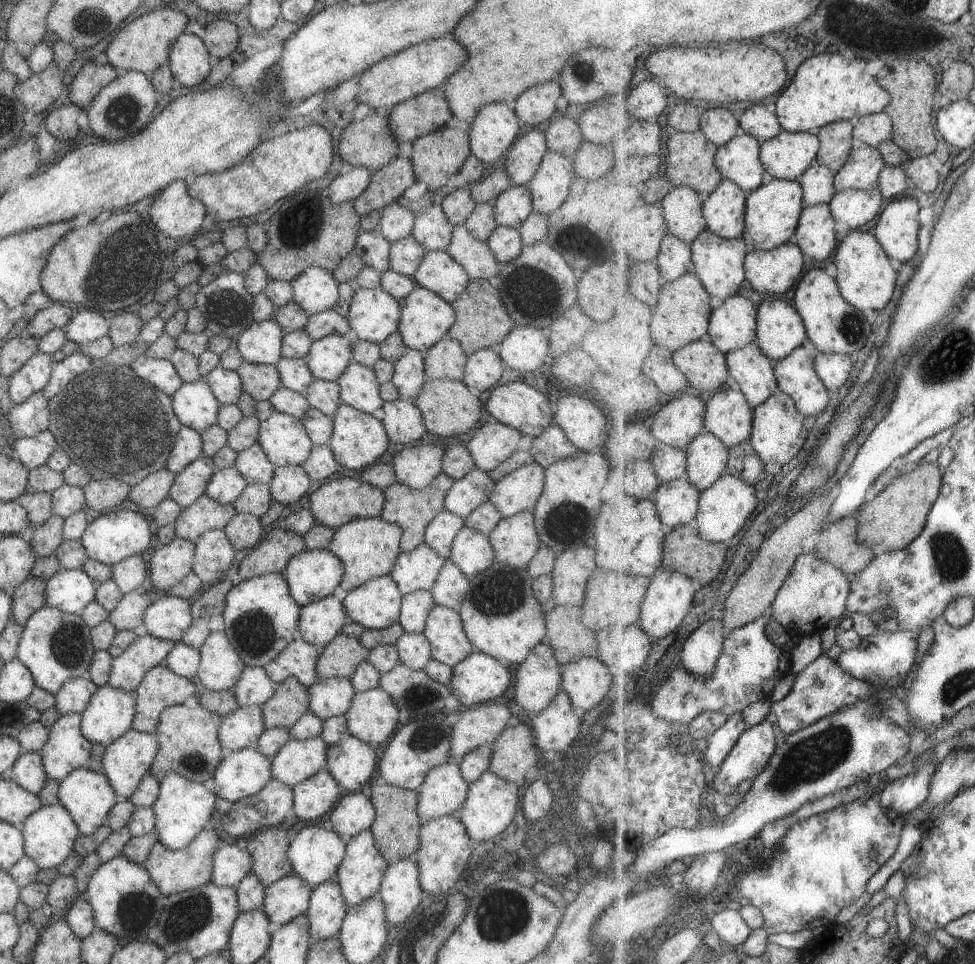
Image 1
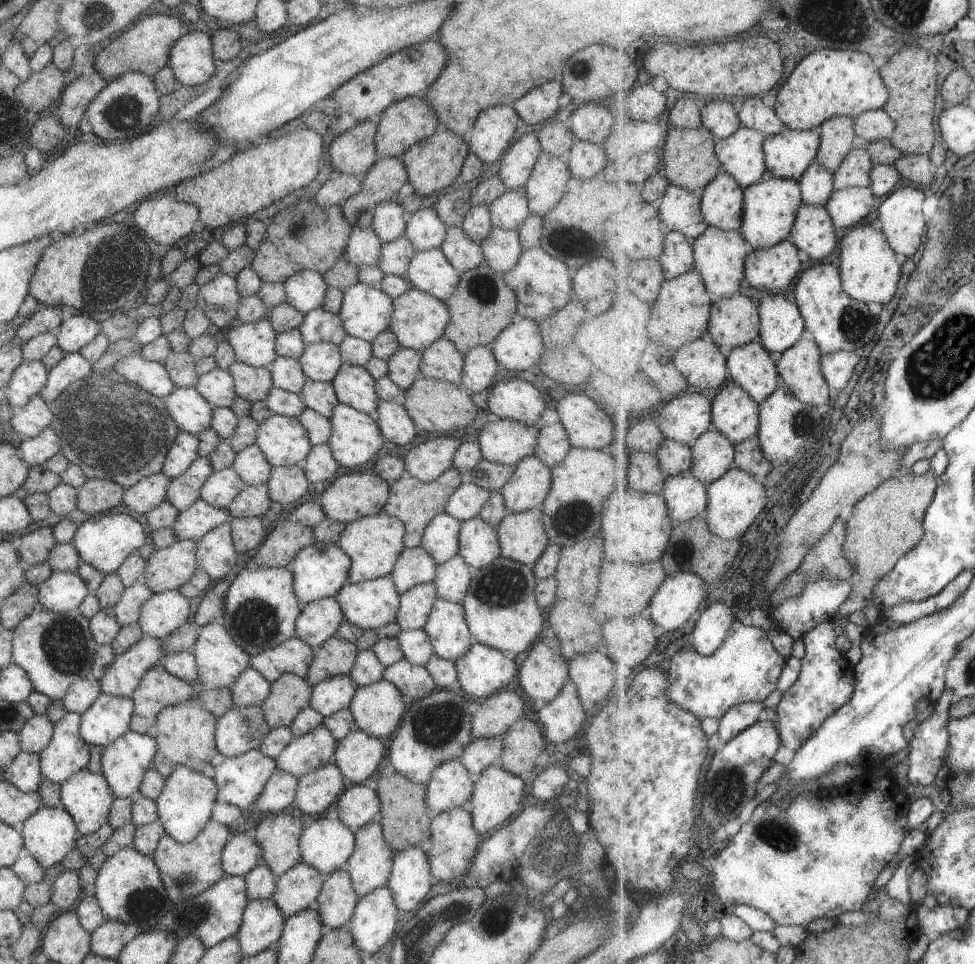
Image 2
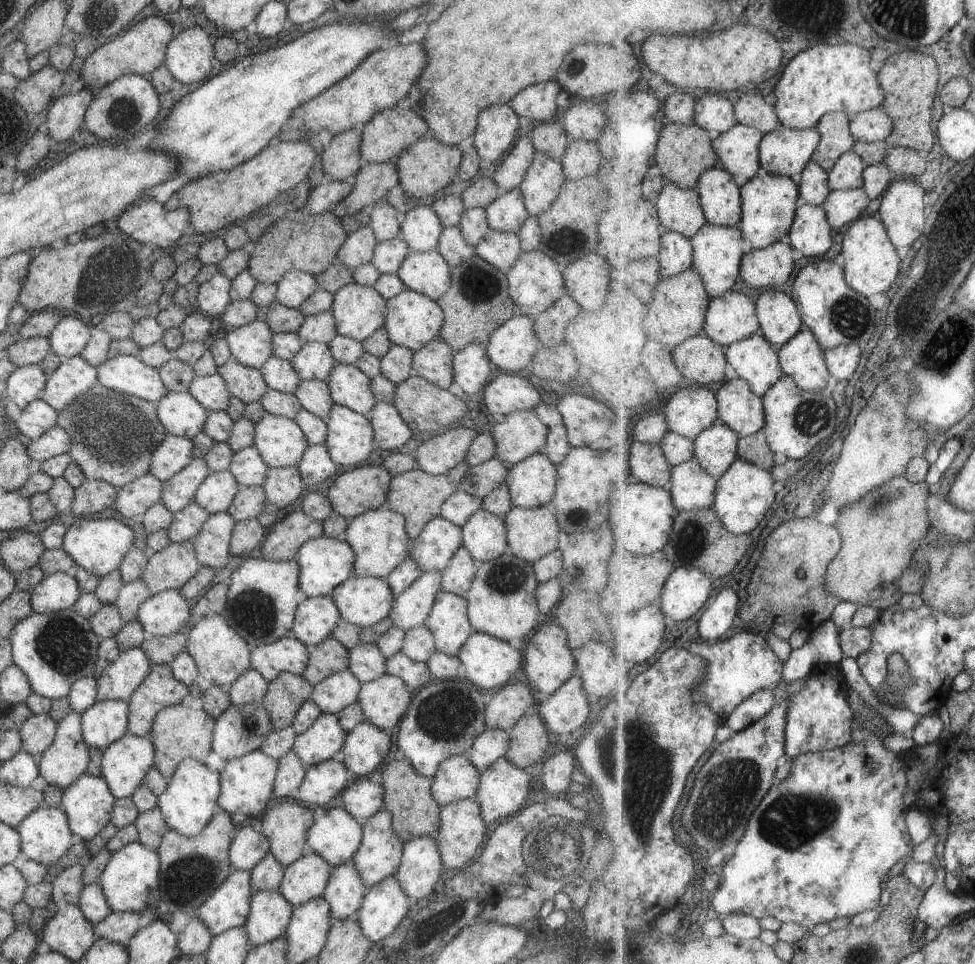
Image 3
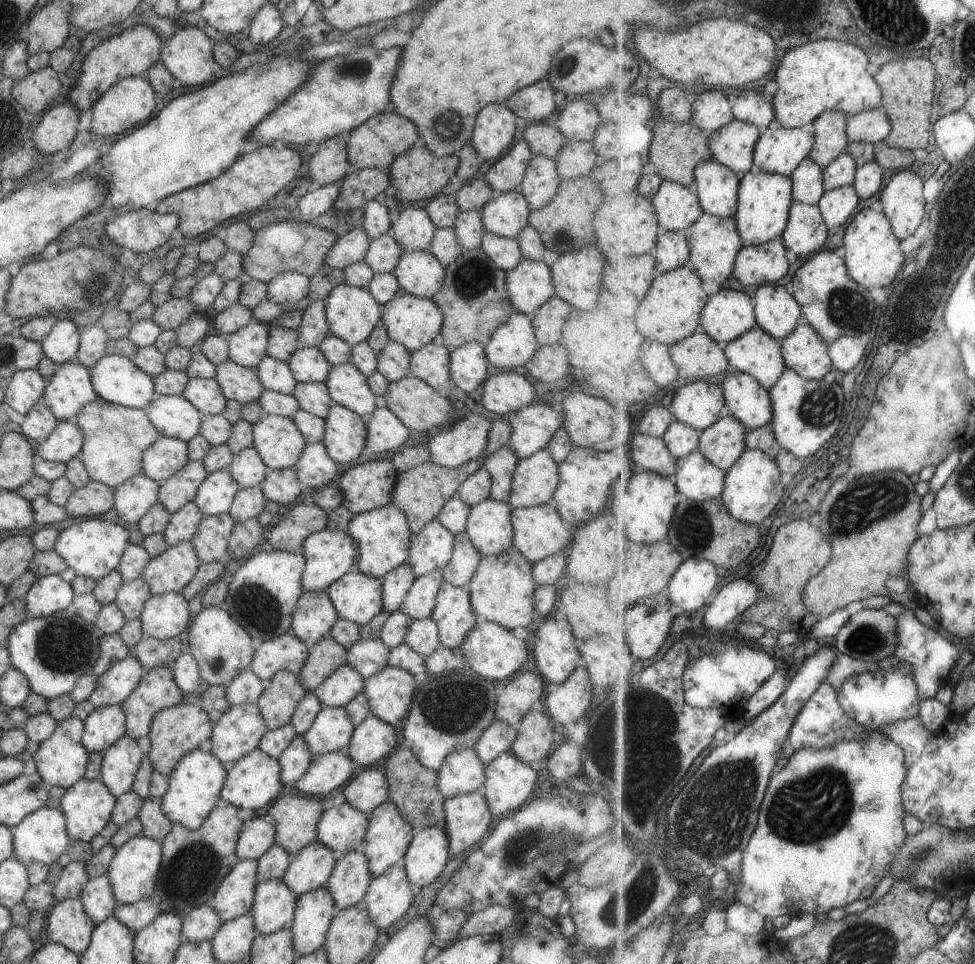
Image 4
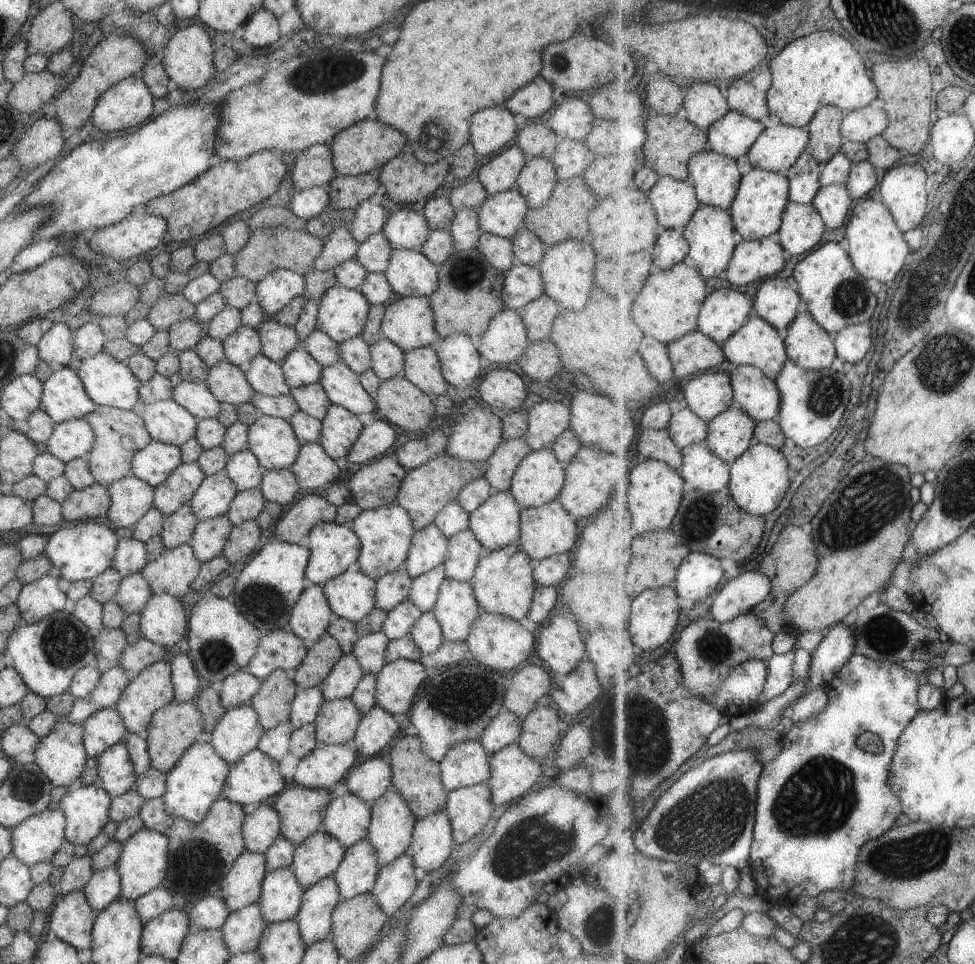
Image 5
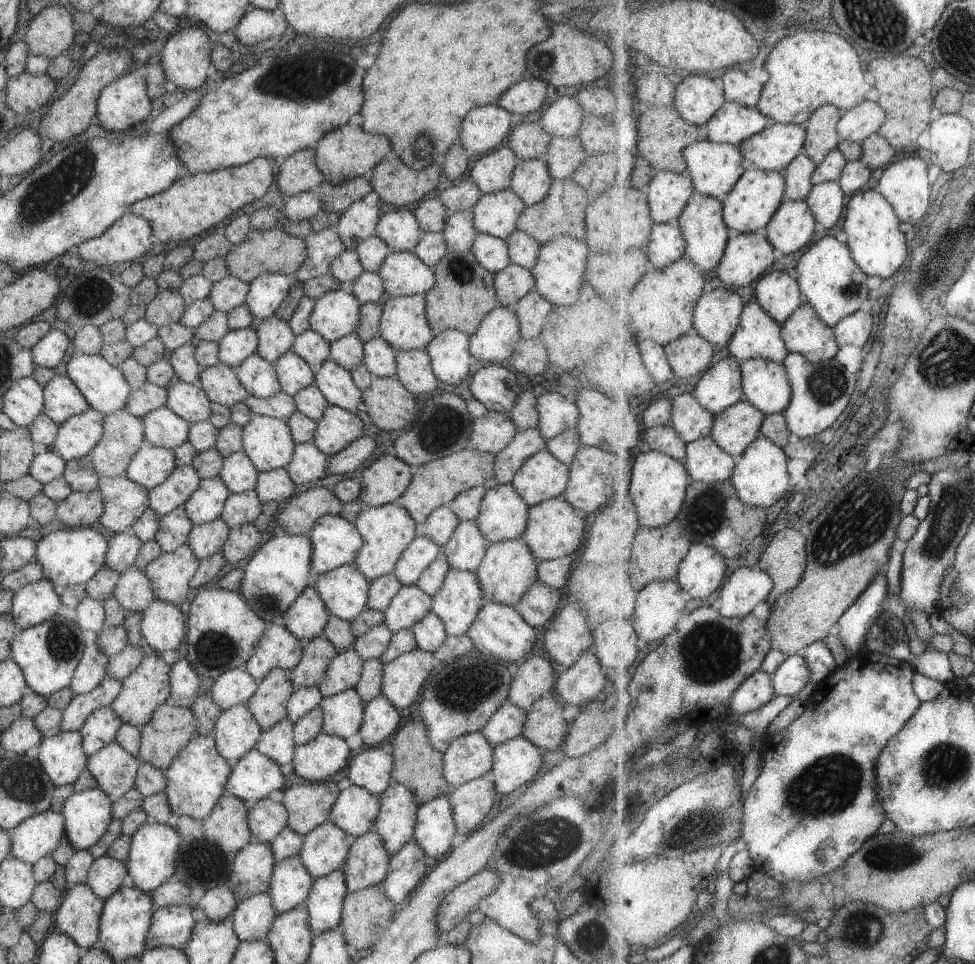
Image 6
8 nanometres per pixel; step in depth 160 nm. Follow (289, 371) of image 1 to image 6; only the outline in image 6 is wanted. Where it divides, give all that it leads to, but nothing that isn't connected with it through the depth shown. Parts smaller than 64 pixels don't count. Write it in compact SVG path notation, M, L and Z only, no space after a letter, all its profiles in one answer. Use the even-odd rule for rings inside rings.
M257 353L247 356L235 368L239 384L254 397L268 397L280 390L272 363Z

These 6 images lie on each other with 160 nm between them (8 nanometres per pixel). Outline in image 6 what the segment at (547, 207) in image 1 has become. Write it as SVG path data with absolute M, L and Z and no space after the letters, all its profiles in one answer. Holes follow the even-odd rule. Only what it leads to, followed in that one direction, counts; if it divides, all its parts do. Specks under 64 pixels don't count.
M544 158L520 159L511 173L508 187L530 207L544 197L551 181Z

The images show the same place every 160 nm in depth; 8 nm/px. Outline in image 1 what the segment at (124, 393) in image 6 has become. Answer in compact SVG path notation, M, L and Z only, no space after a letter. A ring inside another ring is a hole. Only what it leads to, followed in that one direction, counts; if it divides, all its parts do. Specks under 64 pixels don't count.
M144 354L134 358L128 367L135 376L146 380L159 392L170 397L181 386L182 380L177 376L168 359L150 359Z

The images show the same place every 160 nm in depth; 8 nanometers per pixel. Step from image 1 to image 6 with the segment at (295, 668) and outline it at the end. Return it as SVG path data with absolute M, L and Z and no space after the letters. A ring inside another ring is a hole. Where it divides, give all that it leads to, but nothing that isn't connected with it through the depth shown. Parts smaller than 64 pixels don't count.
M269 624L243 669L251 678L260 681L273 667L292 669L299 662L301 651L299 640L284 626Z

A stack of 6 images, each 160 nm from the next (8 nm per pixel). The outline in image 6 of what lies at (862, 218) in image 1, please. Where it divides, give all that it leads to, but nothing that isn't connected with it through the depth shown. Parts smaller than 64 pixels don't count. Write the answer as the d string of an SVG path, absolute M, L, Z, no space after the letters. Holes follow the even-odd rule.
M829 181L814 185L805 201L812 208L818 224L831 230L841 220L848 200L839 181Z

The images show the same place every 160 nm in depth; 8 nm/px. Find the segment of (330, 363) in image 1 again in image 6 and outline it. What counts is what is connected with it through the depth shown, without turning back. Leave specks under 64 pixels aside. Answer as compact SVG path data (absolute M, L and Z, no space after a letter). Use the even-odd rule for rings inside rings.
M291 351L283 353L272 365L280 391L289 396L313 382L314 368Z

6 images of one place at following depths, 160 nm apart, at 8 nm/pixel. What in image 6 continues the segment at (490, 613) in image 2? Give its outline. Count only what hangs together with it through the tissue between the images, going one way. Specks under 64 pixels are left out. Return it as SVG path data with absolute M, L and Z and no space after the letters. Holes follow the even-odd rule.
M519 537L489 543L483 558L473 572L482 594L482 600L485 603L515 605L525 590L536 581L536 563L529 548L519 540Z

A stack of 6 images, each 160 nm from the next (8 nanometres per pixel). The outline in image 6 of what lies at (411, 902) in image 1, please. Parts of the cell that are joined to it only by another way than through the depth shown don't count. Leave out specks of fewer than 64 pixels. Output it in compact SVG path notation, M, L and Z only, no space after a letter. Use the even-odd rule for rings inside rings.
M445 795L434 796L417 807L412 839L431 864L447 854L455 832L451 805Z

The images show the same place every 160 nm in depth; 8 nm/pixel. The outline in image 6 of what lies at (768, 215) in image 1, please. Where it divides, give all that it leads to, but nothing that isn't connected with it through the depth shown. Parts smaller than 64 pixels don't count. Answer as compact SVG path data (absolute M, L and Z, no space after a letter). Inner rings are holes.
M748 165L744 175L723 199L725 224L739 233L754 233L771 222L773 215L785 201L786 180L784 172L764 171Z

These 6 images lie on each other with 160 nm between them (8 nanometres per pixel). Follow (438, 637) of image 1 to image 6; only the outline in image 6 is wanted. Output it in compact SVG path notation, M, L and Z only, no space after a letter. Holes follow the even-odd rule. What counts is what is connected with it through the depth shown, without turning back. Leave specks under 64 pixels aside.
M449 567L441 586L433 593L430 611L441 620L447 635L457 636L467 630L483 603L474 573Z

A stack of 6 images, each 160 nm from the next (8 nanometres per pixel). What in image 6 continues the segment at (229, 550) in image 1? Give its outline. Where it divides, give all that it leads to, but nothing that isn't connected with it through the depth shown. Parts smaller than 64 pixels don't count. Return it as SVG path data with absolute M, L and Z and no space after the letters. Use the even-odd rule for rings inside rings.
M217 517L211 522L193 525L186 543L197 560L201 560L220 550L229 531L230 528Z

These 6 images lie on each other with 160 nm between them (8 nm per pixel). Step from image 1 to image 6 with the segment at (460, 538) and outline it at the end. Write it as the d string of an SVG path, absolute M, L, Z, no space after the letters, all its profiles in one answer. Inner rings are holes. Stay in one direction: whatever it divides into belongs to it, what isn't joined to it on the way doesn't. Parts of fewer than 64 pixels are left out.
M509 483L496 484L484 494L473 521L490 543L516 539L525 530L527 509Z

